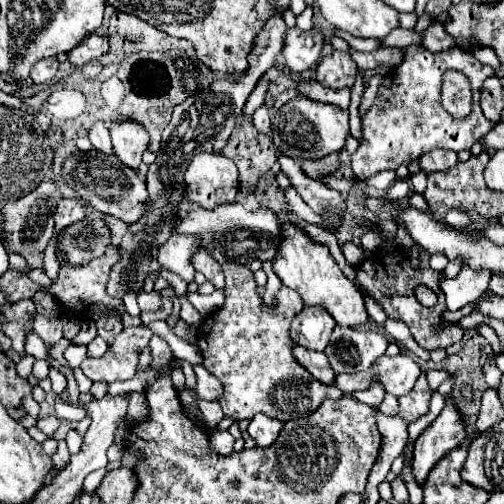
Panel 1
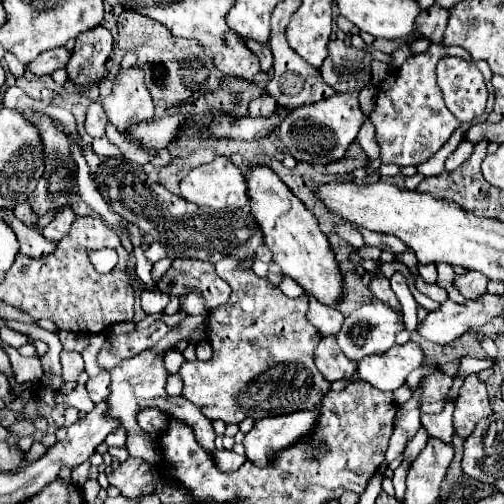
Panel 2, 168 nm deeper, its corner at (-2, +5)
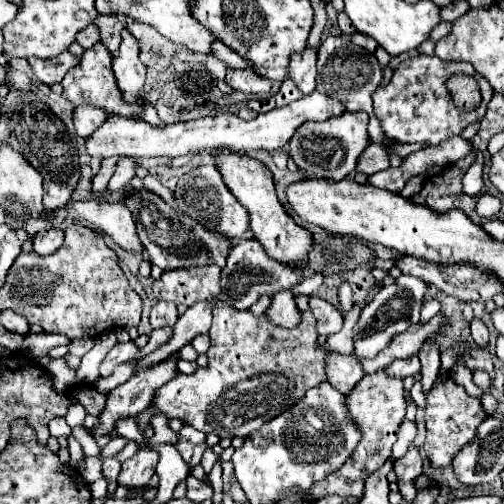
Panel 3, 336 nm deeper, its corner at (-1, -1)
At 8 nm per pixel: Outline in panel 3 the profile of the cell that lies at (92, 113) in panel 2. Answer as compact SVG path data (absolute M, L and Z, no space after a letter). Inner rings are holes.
M78 106L74 110L74 128L76 134L82 138L90 138L104 122L106 122L106 112L96 106Z

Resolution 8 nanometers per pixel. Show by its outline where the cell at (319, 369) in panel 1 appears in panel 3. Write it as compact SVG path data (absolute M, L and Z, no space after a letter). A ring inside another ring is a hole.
M328 352L328 356L326 356L326 380L336 390L340 390L342 394L348 394L362 376L364 376L364 370L362 370L362 364L358 358Z

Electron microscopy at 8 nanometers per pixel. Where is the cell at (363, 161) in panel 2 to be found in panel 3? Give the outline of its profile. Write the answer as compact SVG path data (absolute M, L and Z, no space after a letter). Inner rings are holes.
M370 144L358 158L358 164L356 164L356 172L362 172L366 176L370 174L376 174L380 170L386 170L388 164L388 154L386 154L386 148L380 146L380 144Z

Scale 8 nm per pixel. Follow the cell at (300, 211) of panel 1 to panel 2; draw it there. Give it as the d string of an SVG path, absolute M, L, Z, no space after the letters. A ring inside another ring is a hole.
M341 222L339 226L337 226L337 234L341 236L341 238L345 238L351 246L355 246L355 248L361 248L363 244L365 244L365 240L363 240L363 234L357 230L357 226L353 226L353 224L347 224L347 222Z

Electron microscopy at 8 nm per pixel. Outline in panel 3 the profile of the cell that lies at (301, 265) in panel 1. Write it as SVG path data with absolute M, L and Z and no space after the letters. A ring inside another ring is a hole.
M220 150L216 156L216 166L228 186L228 190L236 196L236 200L248 210L250 214L250 230L254 232L254 238L264 246L266 254L274 258L280 264L300 268L308 264L308 254L314 244L312 232L298 226L292 216L284 210L276 196L276 186L272 172L258 160L248 156L238 156L228 150Z

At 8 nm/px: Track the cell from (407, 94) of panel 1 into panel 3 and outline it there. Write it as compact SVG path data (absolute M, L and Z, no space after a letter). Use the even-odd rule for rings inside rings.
M418 54L418 56L404 60L396 68L392 80L374 92L372 100L374 100L374 114L380 120L380 126L382 126L382 132L386 138L396 140L400 144L418 142L418 144L436 146L442 140L446 140L454 134L460 134L462 128L466 128L468 124L480 122L486 114L486 108L488 108L488 102L493 93L490 82L486 78L482 78L470 62L442 62L438 56L420 56ZM454 72L468 72L478 80L480 90L482 90L482 102L480 102L478 110L472 110L470 114L456 110L456 106L444 86L448 74L454 74Z

